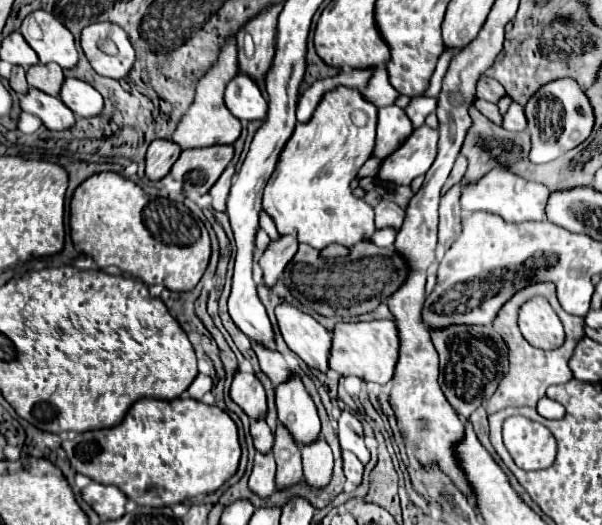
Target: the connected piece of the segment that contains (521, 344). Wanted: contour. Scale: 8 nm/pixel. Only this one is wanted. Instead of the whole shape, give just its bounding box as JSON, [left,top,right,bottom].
[487,282,585,414]

